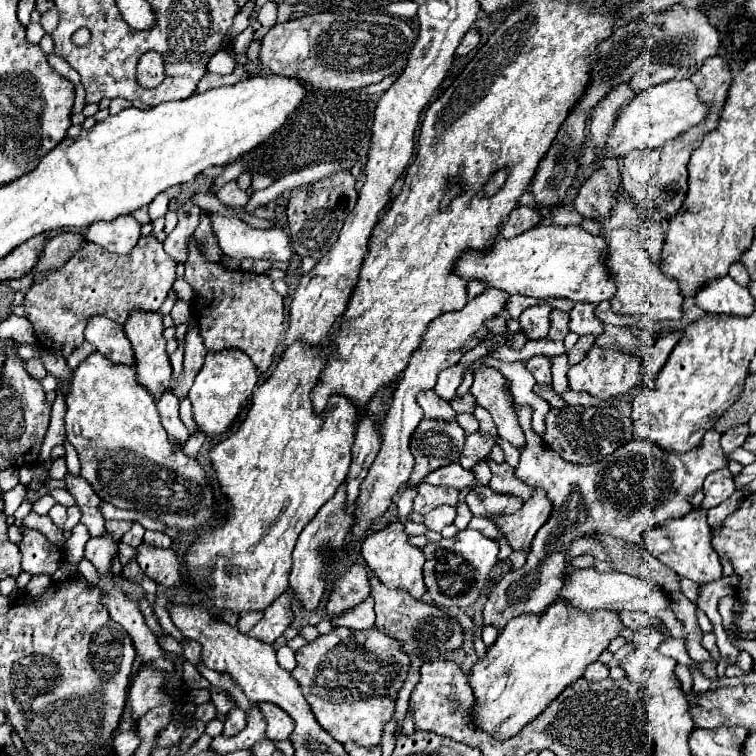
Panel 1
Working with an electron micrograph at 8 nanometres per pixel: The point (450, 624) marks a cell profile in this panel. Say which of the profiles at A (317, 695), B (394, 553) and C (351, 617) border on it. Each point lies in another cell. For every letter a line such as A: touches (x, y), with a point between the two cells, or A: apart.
A: touches (393, 638)
B: touches (390, 587)
C: touches (373, 608)

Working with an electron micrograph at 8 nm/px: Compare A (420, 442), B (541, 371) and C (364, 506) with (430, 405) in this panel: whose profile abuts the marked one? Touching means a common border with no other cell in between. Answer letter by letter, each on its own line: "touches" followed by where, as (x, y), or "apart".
A: touches (439, 420)
B: apart
C: touches (418, 403)

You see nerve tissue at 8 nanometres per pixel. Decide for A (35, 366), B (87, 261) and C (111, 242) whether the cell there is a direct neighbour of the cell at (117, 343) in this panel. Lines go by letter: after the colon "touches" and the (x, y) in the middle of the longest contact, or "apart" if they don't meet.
A: apart
B: touches (100, 315)
C: apart

